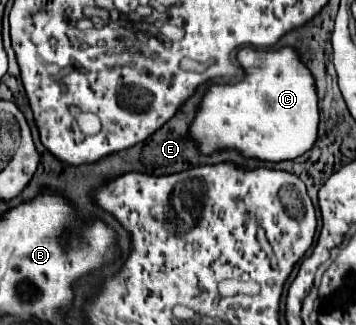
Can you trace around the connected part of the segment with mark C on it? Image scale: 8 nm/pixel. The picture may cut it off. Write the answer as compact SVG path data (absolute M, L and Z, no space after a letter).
M251 47L239 51L239 63L245 67L245 79L233 85L211 85L203 97L197 117L191 123L191 137L199 143L201 153L211 155L217 149L239 149L245 157L257 157L263 161L285 161L295 159L309 151L317 139L319 109L315 83L309 69L299 61L291 47L279 51L259 53Z

